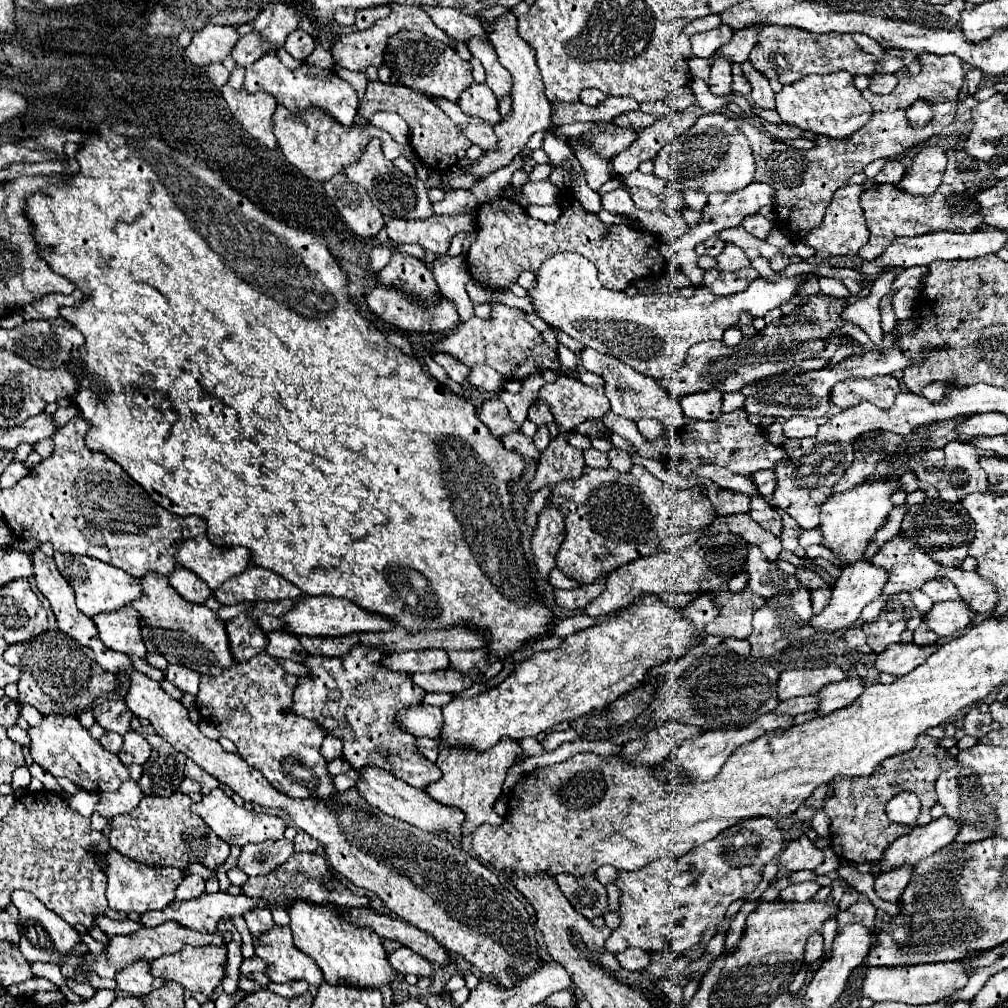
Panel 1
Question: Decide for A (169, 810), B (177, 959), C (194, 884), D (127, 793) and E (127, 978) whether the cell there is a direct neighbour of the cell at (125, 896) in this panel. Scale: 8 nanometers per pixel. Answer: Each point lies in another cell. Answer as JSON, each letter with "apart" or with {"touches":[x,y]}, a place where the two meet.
{"A":{"touches":[146,864]},"B":"apart","C":{"touches":[177,886]},"D":"apart","E":"apart"}

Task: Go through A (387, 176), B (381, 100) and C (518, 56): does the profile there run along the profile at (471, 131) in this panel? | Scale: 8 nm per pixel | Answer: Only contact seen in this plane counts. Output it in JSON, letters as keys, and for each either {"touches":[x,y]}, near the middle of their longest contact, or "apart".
{"A":"apart","B":{"touches":[463,134]},"C":{"touches":[496,140]}}

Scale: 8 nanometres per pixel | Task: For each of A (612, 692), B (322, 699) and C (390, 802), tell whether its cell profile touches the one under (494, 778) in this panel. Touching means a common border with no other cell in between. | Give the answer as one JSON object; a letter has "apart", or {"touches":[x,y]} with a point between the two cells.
{"A":{"touches":[483,750]},"B":{"touches":[436,779]},"C":{"touches":[448,805]}}

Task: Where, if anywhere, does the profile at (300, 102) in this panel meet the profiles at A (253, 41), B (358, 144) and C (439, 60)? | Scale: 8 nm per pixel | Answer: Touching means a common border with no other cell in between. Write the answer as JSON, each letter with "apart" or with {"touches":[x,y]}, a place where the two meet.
{"A":{"touches":[257,59]},"B":{"touches":[316,110]},"C":"apart"}

